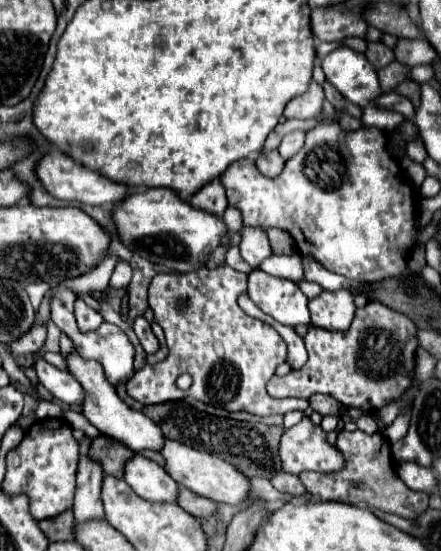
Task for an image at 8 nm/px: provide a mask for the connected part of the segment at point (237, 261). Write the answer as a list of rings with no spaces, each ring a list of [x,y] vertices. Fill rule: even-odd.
[[[230,247],[226,253],[225,263],[234,270],[249,274],[253,268],[245,262],[239,252],[239,248]]]

